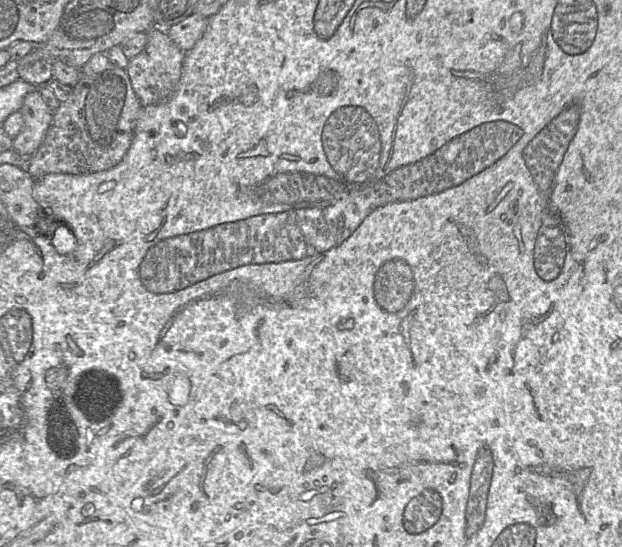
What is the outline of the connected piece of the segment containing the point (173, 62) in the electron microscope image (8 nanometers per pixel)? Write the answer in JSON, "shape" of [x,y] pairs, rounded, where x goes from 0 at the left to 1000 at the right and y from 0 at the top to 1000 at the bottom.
{"shape":[[[252,51],[238,55],[235,62],[233,88],[207,110],[203,124],[214,165],[230,196],[257,190],[278,174],[289,148],[297,104],[297,95]]]}

